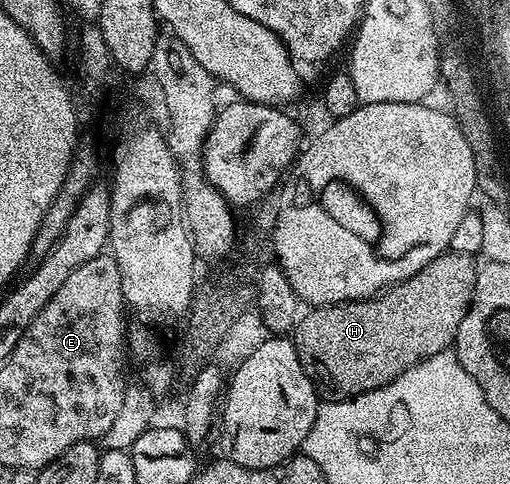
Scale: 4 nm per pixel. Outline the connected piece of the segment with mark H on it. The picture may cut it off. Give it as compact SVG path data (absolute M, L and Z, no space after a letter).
M446 250L437 256L429 265L423 266L415 274L397 284L390 284L384 291L380 291L376 296L367 297L365 299L347 301L333 305L323 305L321 307L310 307L309 313L302 315L297 323L291 329L291 339L295 350L299 354L299 362L303 366L303 370L307 374L307 378L311 378L313 388L316 390L318 397L322 401L332 402L334 400L351 400L354 396L370 392L376 388L382 388L390 384L396 376L403 374L411 366L419 363L420 360L434 356L439 352L444 352L457 339L457 331L459 330L459 322L463 322L463 318L469 309L469 301L473 298L473 287L477 281L478 265L473 264L474 257L467 253Z

